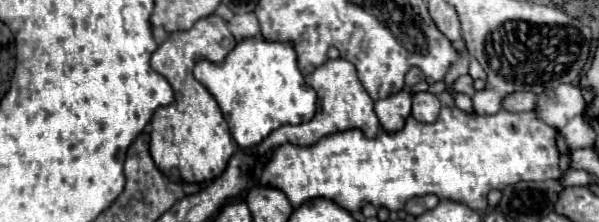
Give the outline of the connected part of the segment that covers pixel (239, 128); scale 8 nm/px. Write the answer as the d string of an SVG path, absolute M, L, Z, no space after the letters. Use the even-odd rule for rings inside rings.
M244 39L222 63L198 59L194 77L214 95L228 121L231 136L242 149L254 149L280 125L304 123L316 113L316 93L298 71L294 45L286 41Z

